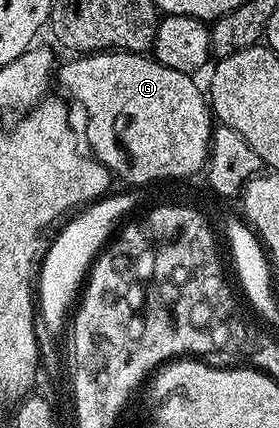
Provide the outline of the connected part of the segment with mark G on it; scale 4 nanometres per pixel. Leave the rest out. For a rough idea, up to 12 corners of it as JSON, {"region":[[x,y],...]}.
{"region":[[135,51],[73,57],[55,83],[84,114],[141,121],[157,176],[209,162],[193,75]]}

